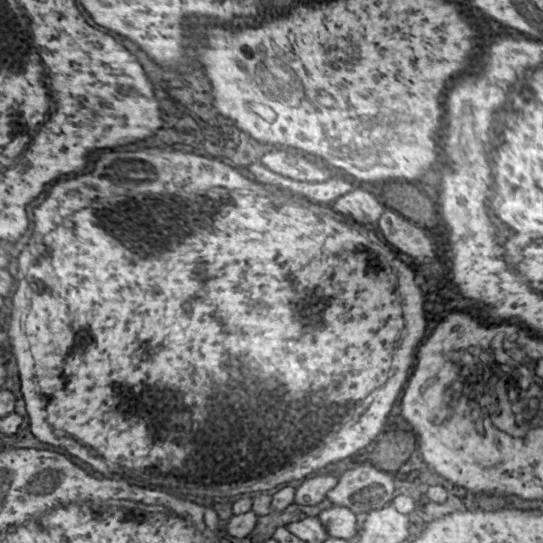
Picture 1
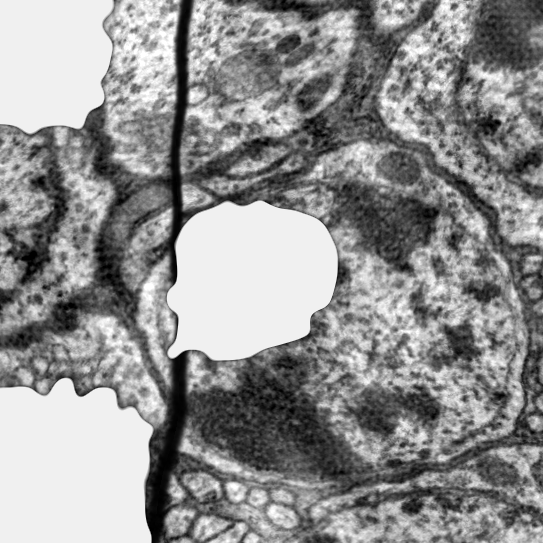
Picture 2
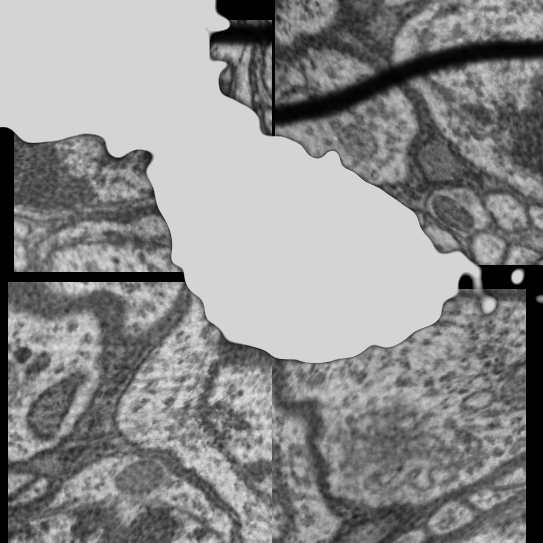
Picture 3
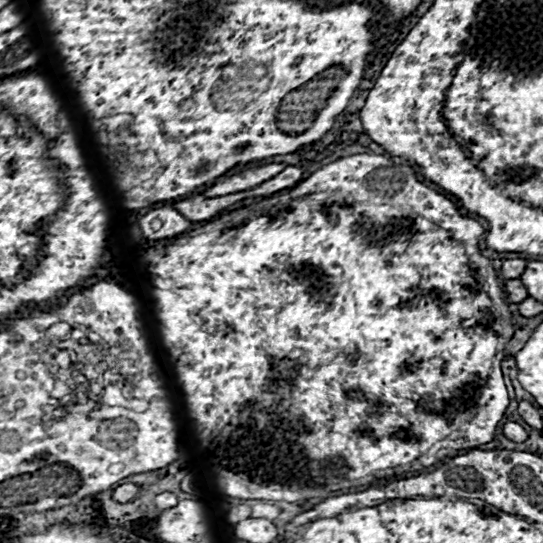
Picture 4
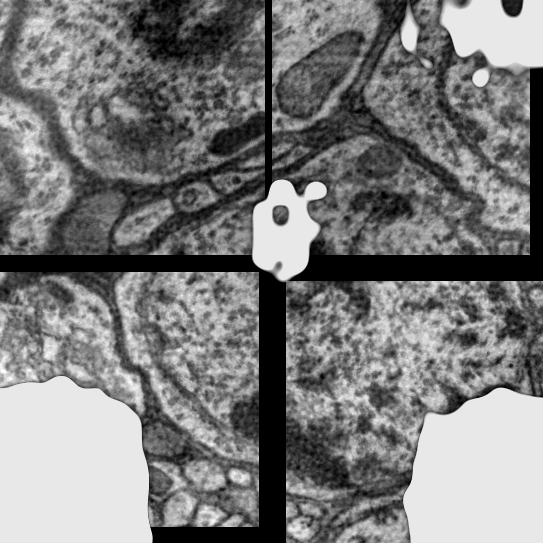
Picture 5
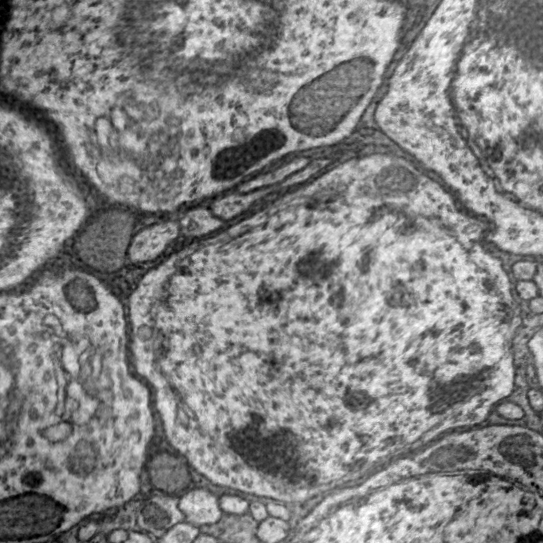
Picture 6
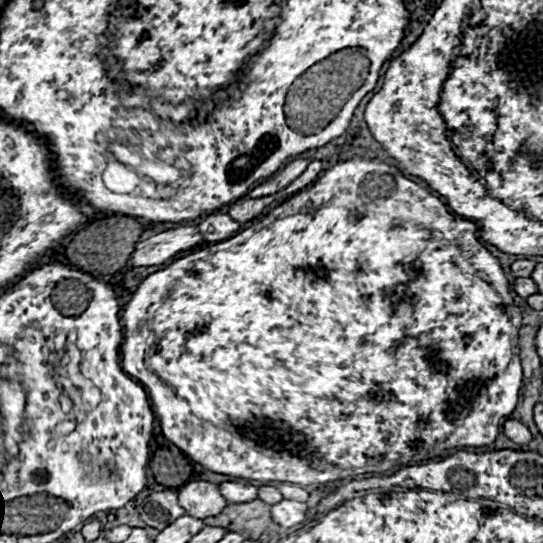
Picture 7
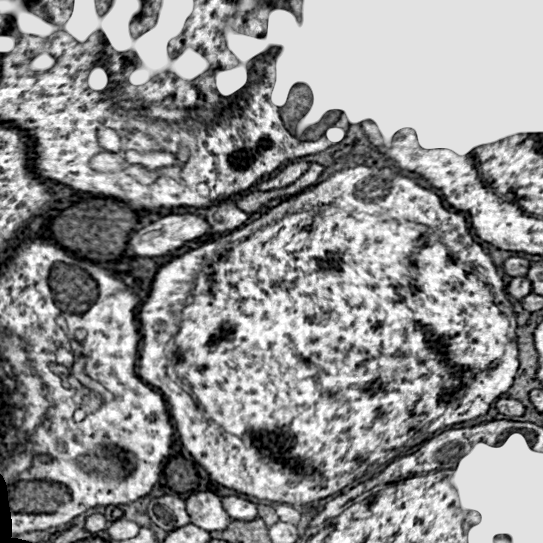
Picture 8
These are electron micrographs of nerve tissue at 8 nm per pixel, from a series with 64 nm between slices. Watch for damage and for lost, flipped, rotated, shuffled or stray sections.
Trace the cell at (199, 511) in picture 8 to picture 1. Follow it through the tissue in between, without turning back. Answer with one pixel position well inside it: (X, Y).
(312, 491)

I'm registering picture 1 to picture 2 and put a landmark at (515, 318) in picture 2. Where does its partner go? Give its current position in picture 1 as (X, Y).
(26, 314)

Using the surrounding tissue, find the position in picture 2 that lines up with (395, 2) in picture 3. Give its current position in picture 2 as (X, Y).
(142, 249)

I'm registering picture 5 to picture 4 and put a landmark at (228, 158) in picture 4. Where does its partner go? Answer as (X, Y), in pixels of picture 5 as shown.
(250, 132)

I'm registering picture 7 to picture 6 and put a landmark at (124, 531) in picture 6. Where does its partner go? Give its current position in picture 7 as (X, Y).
(128, 526)

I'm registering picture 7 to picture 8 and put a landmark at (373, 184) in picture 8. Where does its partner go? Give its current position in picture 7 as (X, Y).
(374, 184)

